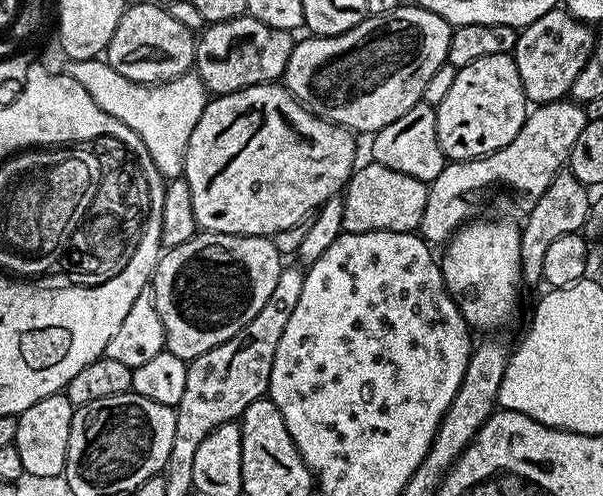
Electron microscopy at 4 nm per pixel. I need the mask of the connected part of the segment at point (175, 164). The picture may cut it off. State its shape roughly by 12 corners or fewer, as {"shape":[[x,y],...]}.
{"shape":[[102,58],[65,73],[178,179],[209,92],[198,74],[134,83]]}

